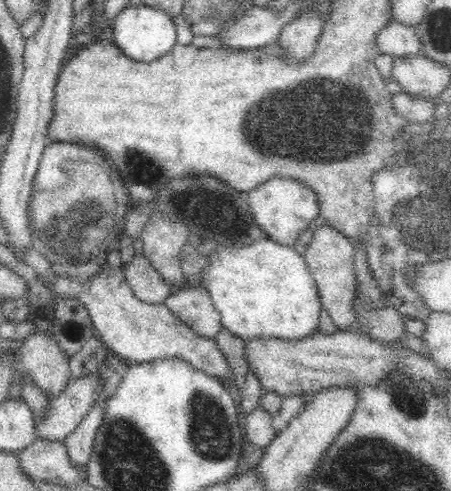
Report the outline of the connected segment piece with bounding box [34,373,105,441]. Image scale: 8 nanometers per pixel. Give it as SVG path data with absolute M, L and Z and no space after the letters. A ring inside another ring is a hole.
M95 373L72 380L62 394L50 398L46 415L35 415L34 431L37 438L64 441L71 436L99 401L104 384Z

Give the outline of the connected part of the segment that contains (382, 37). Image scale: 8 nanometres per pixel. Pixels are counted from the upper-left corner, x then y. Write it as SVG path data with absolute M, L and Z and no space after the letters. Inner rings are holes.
M390 20L377 37L377 46L382 54L392 58L406 58L414 54L423 54L422 42L415 34L415 30L404 27L403 24Z

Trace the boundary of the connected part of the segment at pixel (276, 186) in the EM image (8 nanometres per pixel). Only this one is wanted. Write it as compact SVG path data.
M272 178L260 188L247 192L248 207L254 216L254 222L262 228L274 242L282 246L301 247L300 234L310 228L310 224L319 216L316 193L302 182L288 178Z

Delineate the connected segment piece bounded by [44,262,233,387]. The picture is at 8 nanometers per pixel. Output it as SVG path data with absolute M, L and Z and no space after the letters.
M107 262L90 280L77 280L66 272L57 271L52 280L46 280L46 287L62 297L76 297L88 311L95 336L108 351L129 361L142 364L166 358L181 358L190 366L215 377L230 387L233 371L214 339L204 338L190 330L176 318L165 304L140 302L129 287L129 283L118 266L106 270Z

